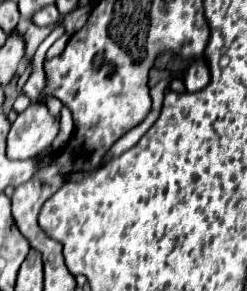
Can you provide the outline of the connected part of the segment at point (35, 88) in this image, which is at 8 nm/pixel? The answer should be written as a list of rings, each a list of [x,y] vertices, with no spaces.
[[[64,25],[57,26],[41,43],[32,59],[32,72],[25,85],[19,90],[20,94],[27,95],[35,101],[45,87],[45,74],[43,63],[46,53],[51,45],[65,33]]]

